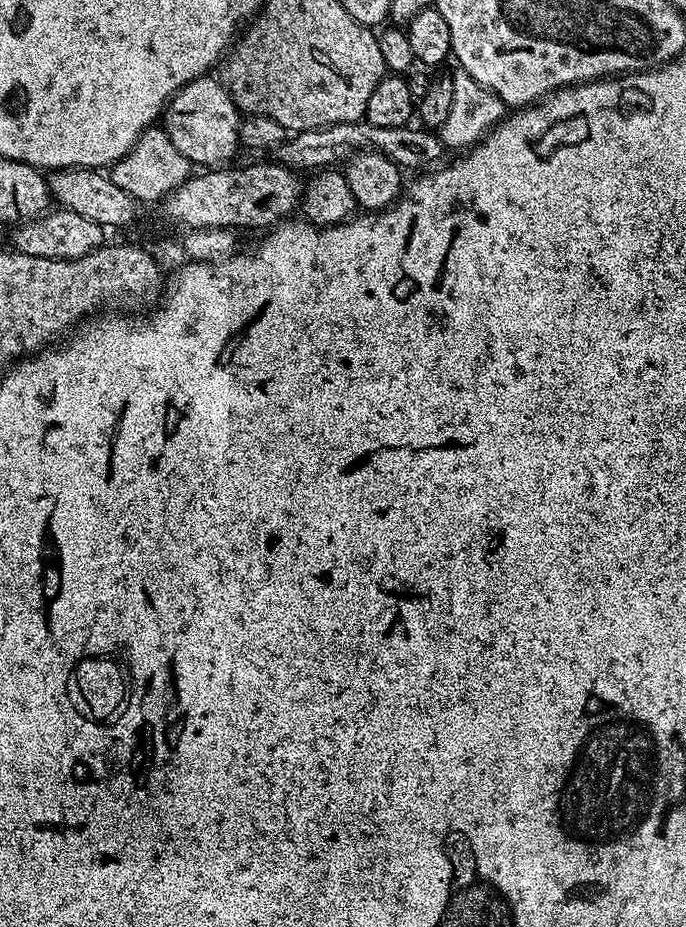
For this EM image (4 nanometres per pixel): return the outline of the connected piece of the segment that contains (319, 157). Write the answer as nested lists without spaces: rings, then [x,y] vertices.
[[[342,122],[289,135],[284,143],[275,149],[274,156],[279,163],[293,170],[301,170],[300,168],[328,170],[333,166],[343,165],[358,152],[369,150],[381,152],[402,170],[431,169],[439,165],[445,159],[443,156],[446,155],[444,143],[440,141],[439,135],[435,131],[425,130],[420,126],[399,128],[398,126],[374,126],[367,122]]]

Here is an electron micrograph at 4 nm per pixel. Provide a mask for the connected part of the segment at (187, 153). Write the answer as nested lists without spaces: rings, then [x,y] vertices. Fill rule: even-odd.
[[[215,75],[199,76],[182,86],[169,100],[162,113],[164,133],[174,142],[174,146],[192,165],[204,170],[215,170],[227,165],[241,147],[241,113],[238,111],[231,94]]]

